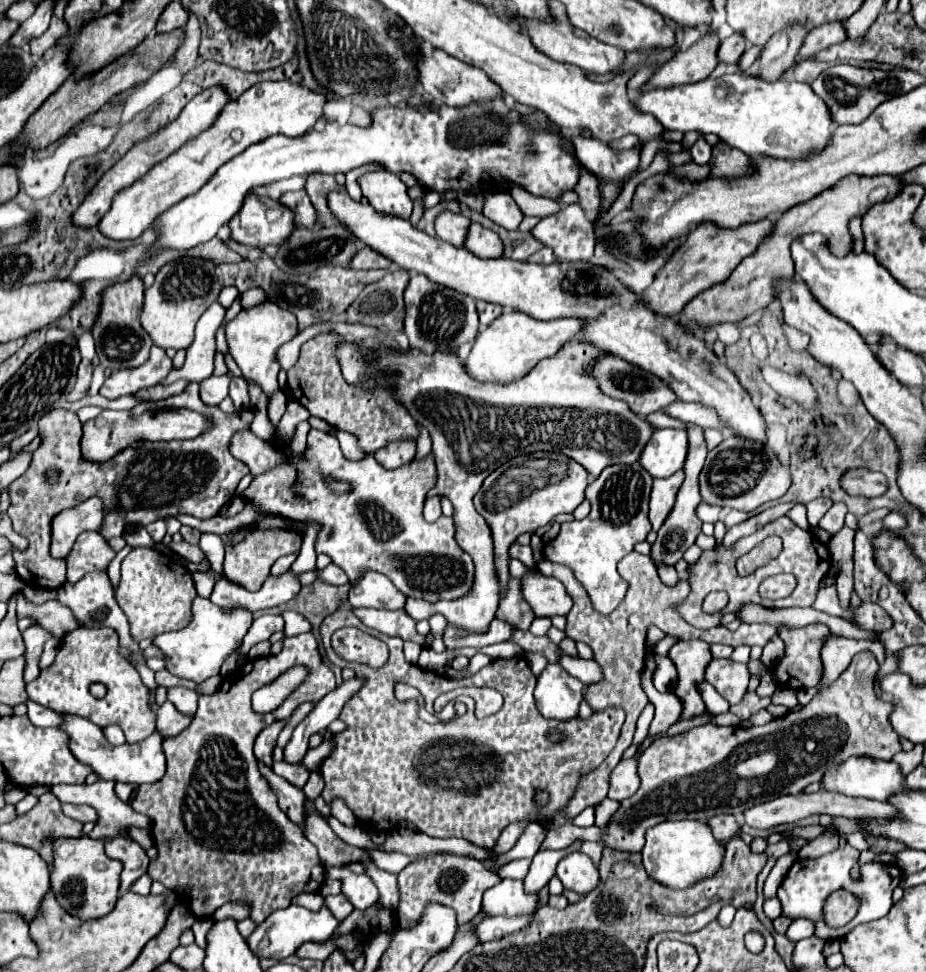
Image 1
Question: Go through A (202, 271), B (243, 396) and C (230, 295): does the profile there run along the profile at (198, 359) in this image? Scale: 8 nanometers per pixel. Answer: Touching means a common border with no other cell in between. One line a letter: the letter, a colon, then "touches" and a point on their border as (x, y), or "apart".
A: touches (196, 324)
B: apart
C: touches (221, 305)

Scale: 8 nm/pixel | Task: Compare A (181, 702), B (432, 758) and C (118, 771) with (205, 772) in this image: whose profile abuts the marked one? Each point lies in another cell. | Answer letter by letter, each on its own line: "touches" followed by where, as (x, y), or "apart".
A: touches (197, 707)
B: touches (327, 661)
C: touches (165, 771)

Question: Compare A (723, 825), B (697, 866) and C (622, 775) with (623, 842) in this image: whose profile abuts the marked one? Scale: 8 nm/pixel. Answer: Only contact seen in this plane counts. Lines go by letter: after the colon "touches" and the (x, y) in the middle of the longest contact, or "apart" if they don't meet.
A: touches (723, 813)
B: touches (663, 821)
C: touches (639, 778)

